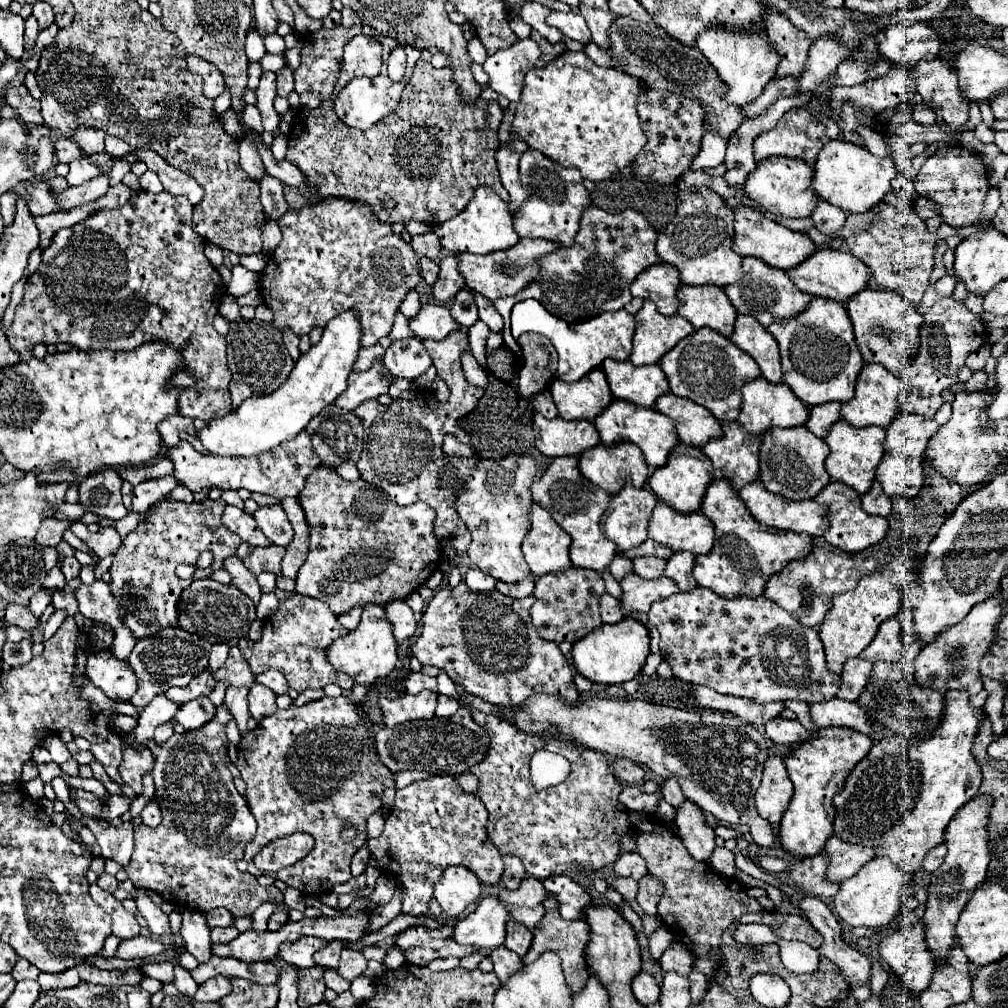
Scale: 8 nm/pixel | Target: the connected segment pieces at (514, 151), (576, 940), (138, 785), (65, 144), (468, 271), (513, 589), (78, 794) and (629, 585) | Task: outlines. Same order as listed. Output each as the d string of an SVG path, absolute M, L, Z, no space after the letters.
M510 139L508 143L500 145L500 149L496 151L496 161L498 161L498 171L500 171L500 179L504 189L510 193L510 201L508 201L508 209L514 215L520 205L524 203L524 199L528 197L528 191L522 187L520 179L518 179L518 159L520 155L528 149L528 145L520 139Z
M552 895L546 897L544 901L544 909L546 909L546 915L544 919L536 925L534 929L534 939L532 939L532 945L528 949L528 953L522 957L522 963L528 965L532 961L536 961L542 953L546 951L554 951L558 953L560 961L562 961L562 969L564 969L564 977L566 977L566 983L570 987L572 993L580 993L584 983L588 981L588 969L584 967L586 961L584 961L584 949L586 949L586 943L588 943L588 923L586 921L564 921L558 913L558 907L556 907L556 899Z
M150 749L146 751L124 751L124 759L120 765L120 775L128 787L136 791L136 795L142 795L142 777L146 773L152 773L154 769L154 755Z
M58 137L54 141L54 155L56 155L56 159L60 163L72 163L74 159L80 159L82 157L82 151L80 151L80 147L72 139Z
M520 239L514 247L504 249L504 251L494 251L488 255L460 253L458 255L458 271L464 277L466 287L470 291L476 291L480 295L484 295L486 299L494 301L498 297L508 297L508 295L514 295L516 291L522 291L538 275L536 259L546 253L554 253L558 249L560 249L558 243L550 243L544 239Z
M522 579L520 583L502 583L502 581L498 581L496 589L500 593L512 597L512 599L522 599L522 597L532 595L532 591L534 591L534 579Z
M72 789L70 797L80 807L80 811L84 815L90 815L90 817L98 817L100 815L102 801L94 793L88 793L88 791L82 791L82 789Z
M636 573L624 575L620 581L622 597L620 597L620 609L622 613L648 613L650 605L654 601L662 601L670 597L672 593L678 593L678 587L672 579L660 577L656 581L646 581L638 577Z

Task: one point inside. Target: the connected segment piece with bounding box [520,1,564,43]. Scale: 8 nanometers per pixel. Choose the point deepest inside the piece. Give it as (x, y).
(534, 14)

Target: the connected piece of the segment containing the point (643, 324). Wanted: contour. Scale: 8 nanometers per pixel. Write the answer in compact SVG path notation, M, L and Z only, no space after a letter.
M652 301L636 313L636 333L630 361L634 365L658 363L680 339L692 335L696 329L680 315L664 317Z

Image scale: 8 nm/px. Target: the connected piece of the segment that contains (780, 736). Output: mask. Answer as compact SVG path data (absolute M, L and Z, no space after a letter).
M776 717L776 719L768 721L764 727L768 729L768 737L774 743L788 743L788 745L790 743L802 743L812 735L804 729L804 725L800 721L790 721L784 717Z

